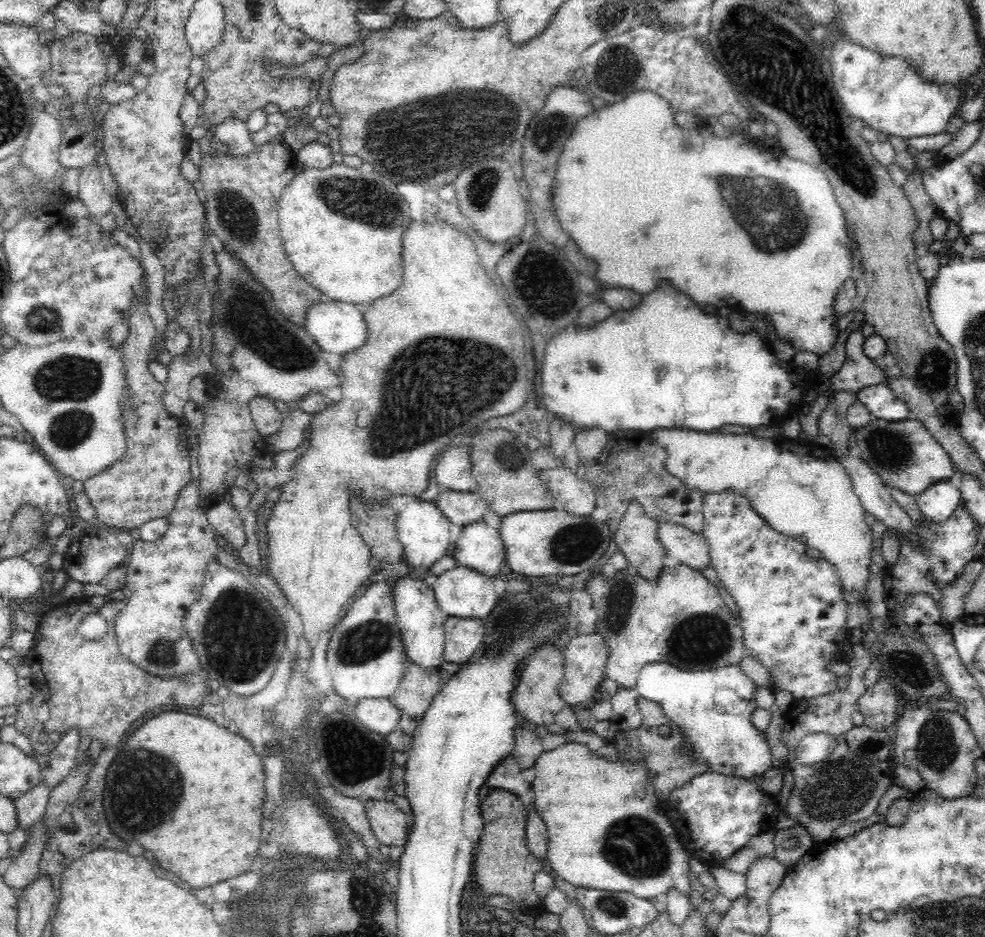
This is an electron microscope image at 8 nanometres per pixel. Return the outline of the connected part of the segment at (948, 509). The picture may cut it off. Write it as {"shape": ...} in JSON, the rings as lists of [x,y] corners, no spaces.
{"shape":[[[955,481],[936,482],[923,494],[916,496],[917,508],[930,523],[948,521],[960,504],[961,492]]]}

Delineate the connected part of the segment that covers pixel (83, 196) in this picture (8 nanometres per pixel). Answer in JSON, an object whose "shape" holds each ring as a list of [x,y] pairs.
{"shape":[[[90,163],[79,170],[79,200],[86,205],[95,221],[110,212],[113,200],[104,191],[100,179],[100,169],[96,163]]]}

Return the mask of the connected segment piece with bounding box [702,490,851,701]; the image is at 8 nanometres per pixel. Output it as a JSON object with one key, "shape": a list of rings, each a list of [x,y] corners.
{"shape":[[[731,490],[722,492],[716,492],[716,494],[705,494],[703,510],[703,536],[708,542],[708,552],[710,553],[710,567],[716,570],[718,577],[722,584],[726,587],[728,593],[732,597],[732,600],[736,603],[739,612],[739,623],[742,627],[744,645],[750,656],[759,658],[760,662],[770,669],[770,674],[774,680],[774,684],[771,685],[771,689],[775,693],[778,688],[788,690],[794,696],[795,700],[810,700],[810,698],[816,698],[816,696],[822,696],[822,694],[828,694],[838,689],[838,683],[836,682],[836,676],[832,671],[829,671],[826,667],[829,662],[842,659],[843,650],[846,643],[851,643],[850,629],[847,627],[848,617],[848,603],[844,600],[842,593],[842,585],[836,570],[836,567],[831,563],[824,562],[824,560],[816,560],[806,555],[806,546],[796,538],[785,536],[776,530],[773,530],[756,511],[752,509],[751,503],[740,494],[735,494]]]}

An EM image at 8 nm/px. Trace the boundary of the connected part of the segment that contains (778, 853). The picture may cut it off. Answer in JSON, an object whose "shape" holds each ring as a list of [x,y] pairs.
{"shape":[[[800,824],[776,830],[773,842],[775,859],[789,869],[816,844],[809,832]]]}

